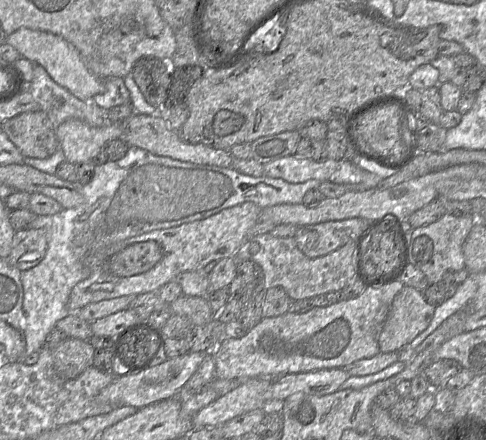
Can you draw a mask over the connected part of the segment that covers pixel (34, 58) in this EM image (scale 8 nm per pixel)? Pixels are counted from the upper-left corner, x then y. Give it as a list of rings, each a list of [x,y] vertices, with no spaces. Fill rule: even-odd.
[[[22,27],[7,36],[6,43],[13,46],[22,57],[44,67],[56,83],[80,100],[91,100],[105,91],[105,79],[91,73],[75,47],[60,36]]]

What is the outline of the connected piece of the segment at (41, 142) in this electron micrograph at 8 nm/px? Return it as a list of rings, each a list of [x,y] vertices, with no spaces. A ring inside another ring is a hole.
[[[45,111],[21,113],[1,127],[25,157],[44,159],[58,149],[57,127]]]

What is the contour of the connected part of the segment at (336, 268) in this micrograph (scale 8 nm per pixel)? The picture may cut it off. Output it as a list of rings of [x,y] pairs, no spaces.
[[[270,233],[249,237],[233,257],[252,260],[263,270],[263,287],[282,287],[292,300],[302,300],[332,291],[340,291],[355,279],[354,242],[321,257],[308,258],[297,247],[293,237],[279,238]]]

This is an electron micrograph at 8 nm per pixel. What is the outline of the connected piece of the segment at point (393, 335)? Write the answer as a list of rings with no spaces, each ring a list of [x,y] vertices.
[[[404,286],[393,299],[379,336],[381,353],[400,351],[430,324],[435,306],[427,303],[423,291]]]

